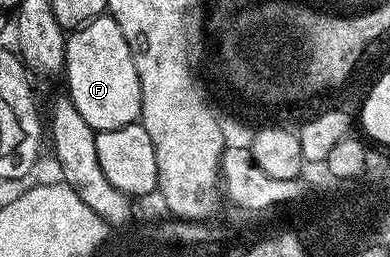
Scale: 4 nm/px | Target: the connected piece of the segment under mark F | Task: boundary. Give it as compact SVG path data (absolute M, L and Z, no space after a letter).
M96 16L66 39L64 80L69 87L68 100L79 114L83 114L94 132L119 130L138 123L141 115L139 74L127 38L123 38L123 30L119 30L119 22L115 22L112 16Z

